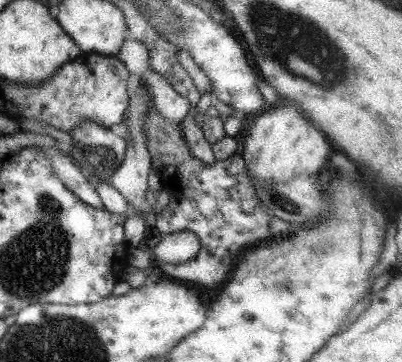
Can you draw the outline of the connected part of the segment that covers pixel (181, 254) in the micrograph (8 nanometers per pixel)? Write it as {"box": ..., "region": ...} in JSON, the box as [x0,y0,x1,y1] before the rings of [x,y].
{"box":[153,230,200,264],"region":[[[184,230],[172,234],[162,234],[158,243],[153,246],[153,262],[166,262],[166,264],[182,264],[194,258],[200,251],[200,240],[196,234]]]}

